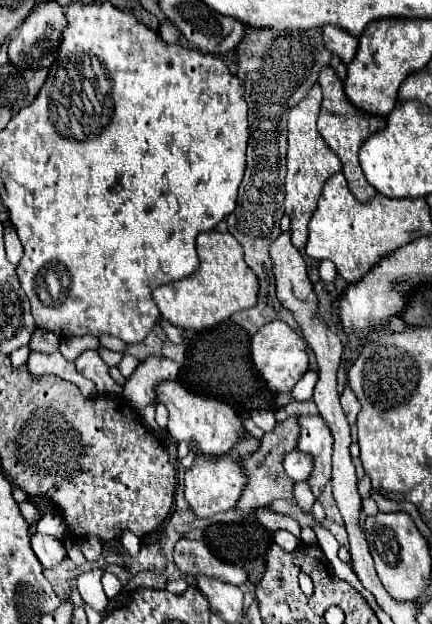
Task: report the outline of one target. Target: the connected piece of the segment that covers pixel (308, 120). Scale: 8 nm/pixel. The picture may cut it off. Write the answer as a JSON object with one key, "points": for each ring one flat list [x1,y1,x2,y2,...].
{"points":[[314,84,308,96,290,110,287,127,287,174,286,174,286,198,284,198,284,208,286,214,292,220,292,244,298,250,304,250,306,238,308,238,308,222,310,216,314,214,318,206,318,198,322,194,322,188,328,180,328,176,342,172,342,162,338,156,328,148,328,144,322,140,322,136,316,130,316,120,318,112,322,106,322,92,320,86]]}

